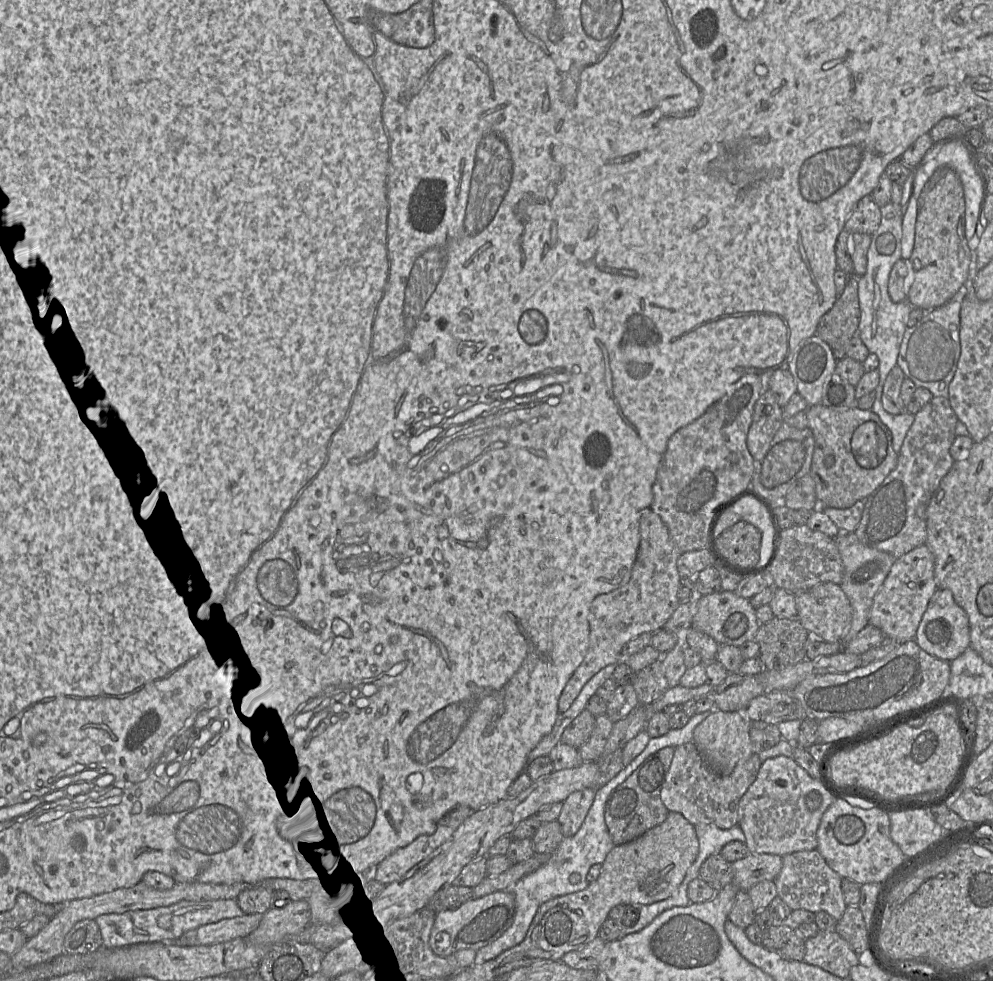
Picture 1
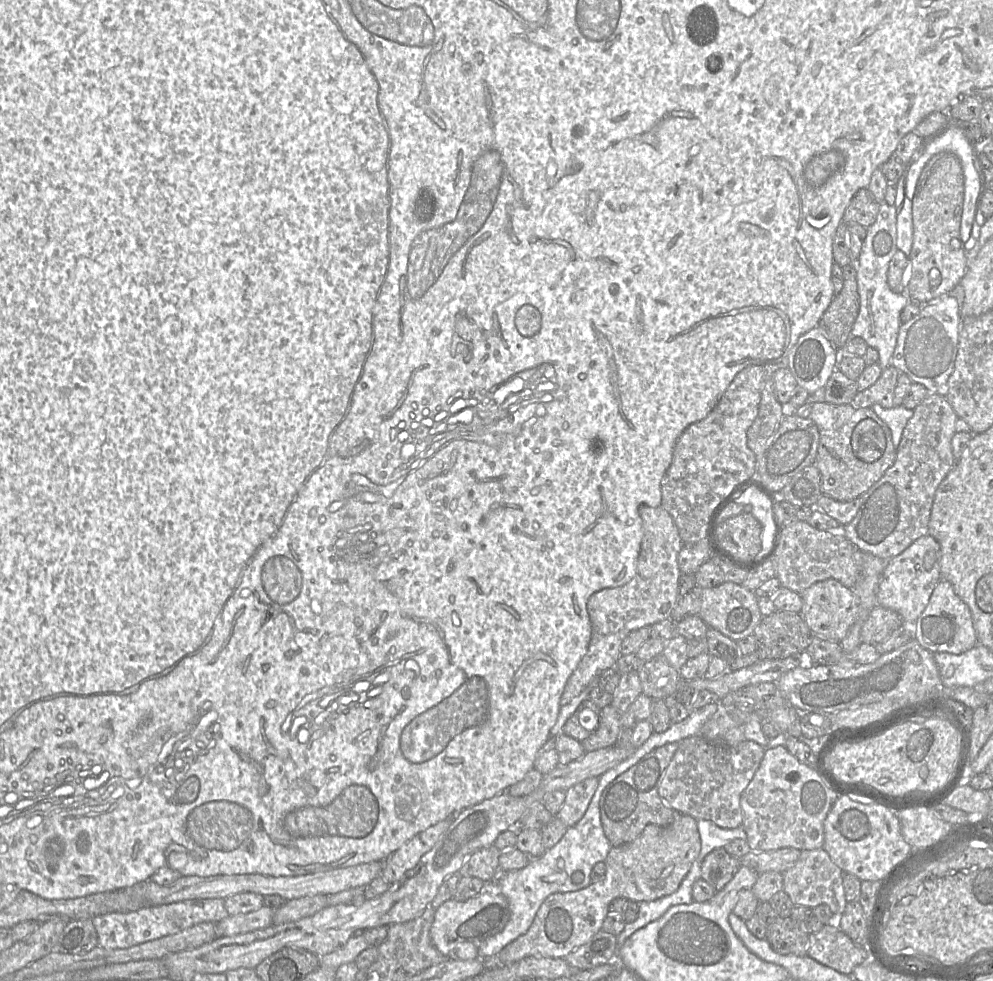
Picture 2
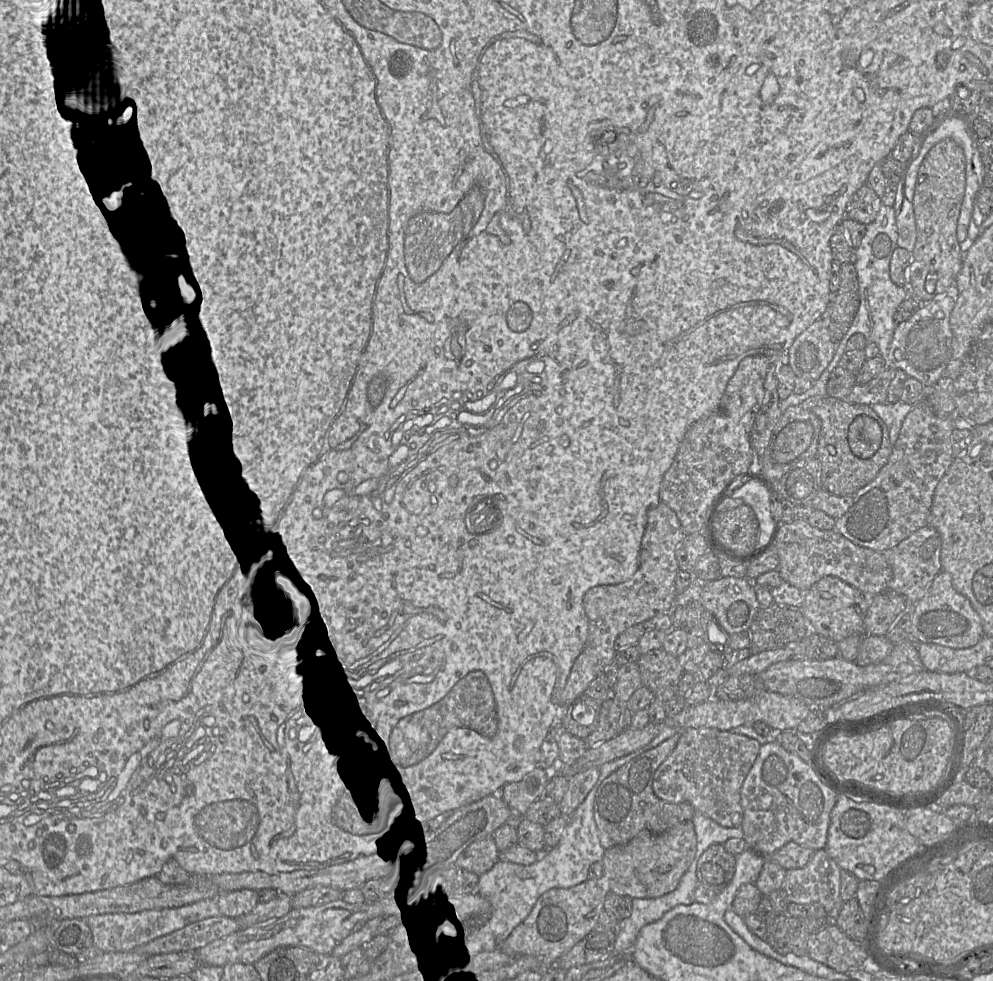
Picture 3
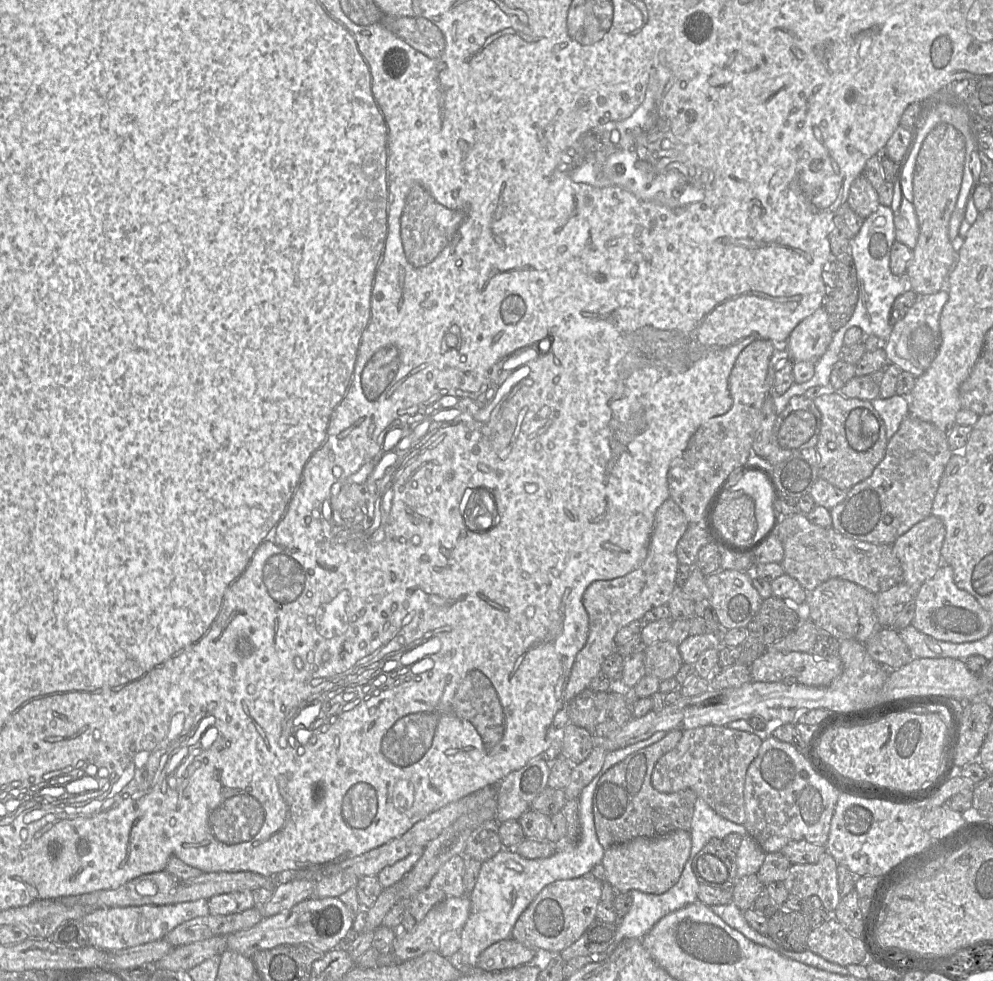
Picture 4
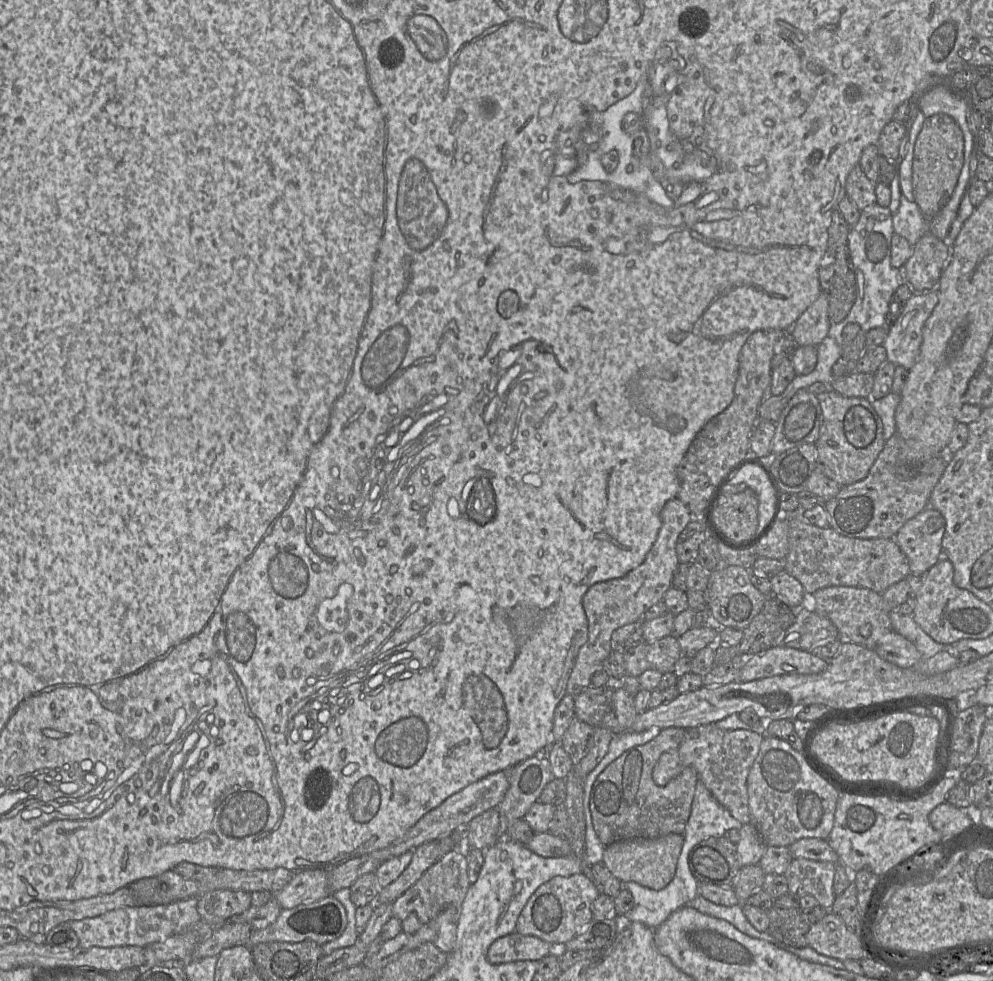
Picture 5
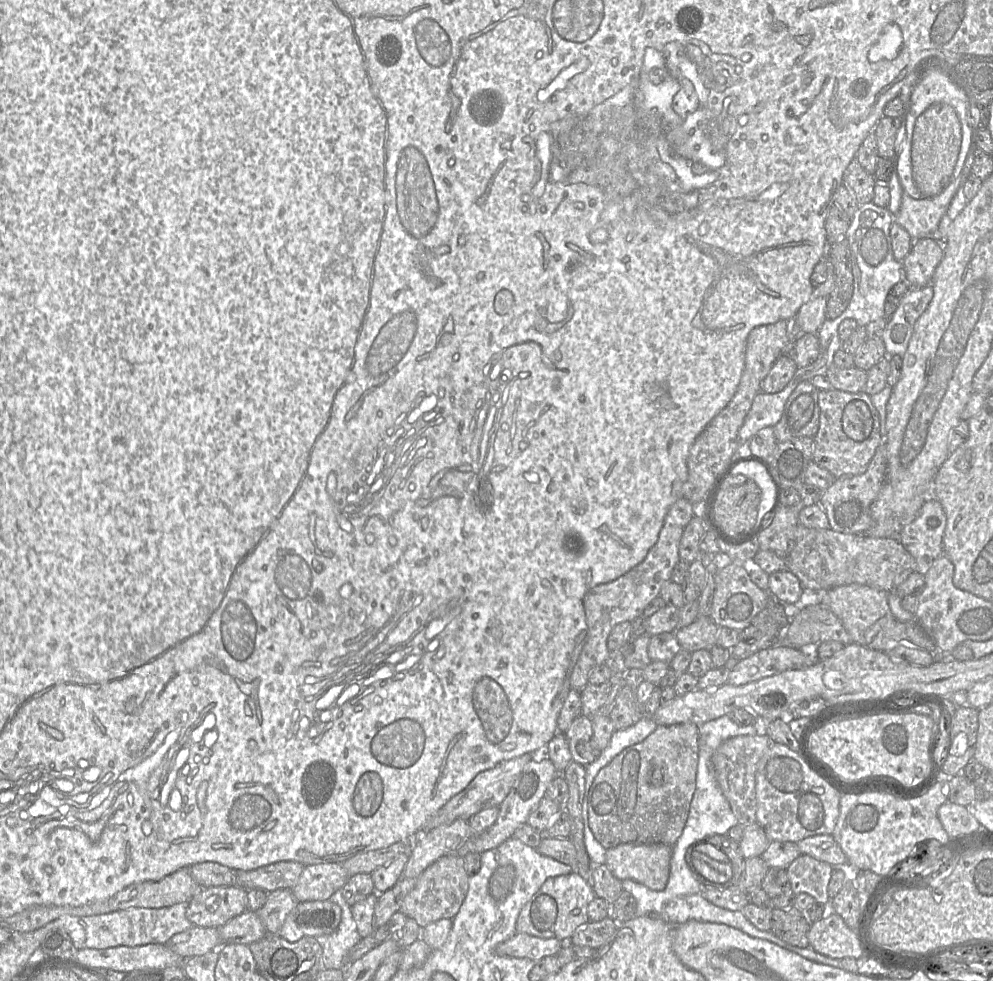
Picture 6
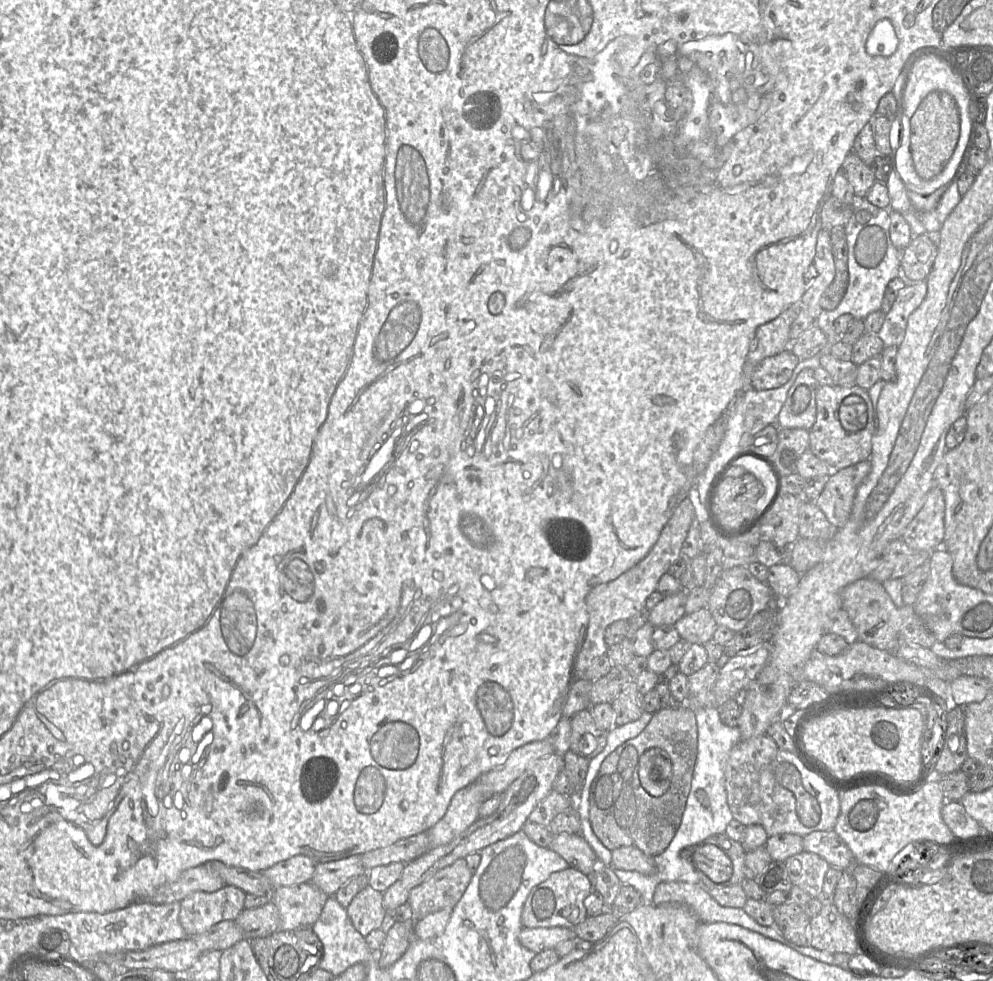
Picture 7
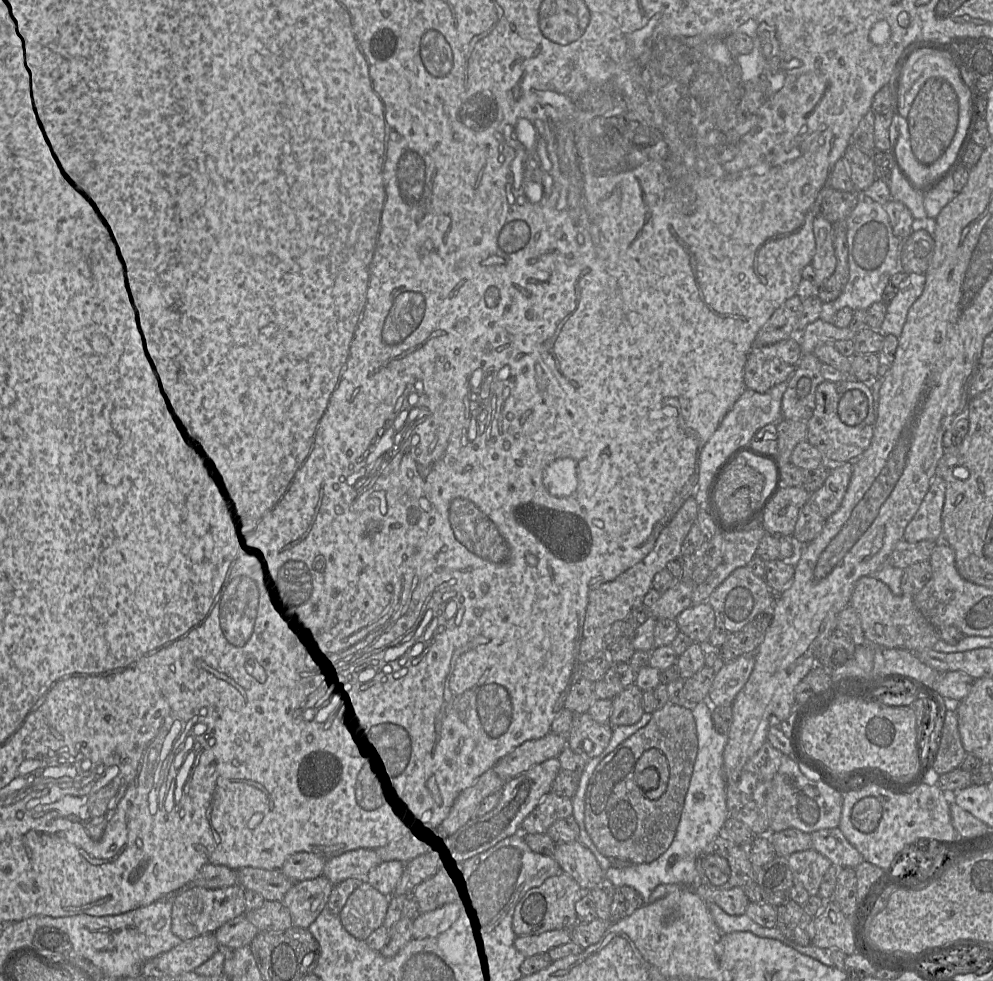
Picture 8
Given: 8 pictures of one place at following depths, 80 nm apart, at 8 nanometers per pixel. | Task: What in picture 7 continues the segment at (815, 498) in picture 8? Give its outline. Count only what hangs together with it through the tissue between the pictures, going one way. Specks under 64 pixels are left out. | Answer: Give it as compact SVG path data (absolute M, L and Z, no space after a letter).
M870 460L832 470L822 493L815 500L831 525L843 527L848 521L858 486L871 470Z

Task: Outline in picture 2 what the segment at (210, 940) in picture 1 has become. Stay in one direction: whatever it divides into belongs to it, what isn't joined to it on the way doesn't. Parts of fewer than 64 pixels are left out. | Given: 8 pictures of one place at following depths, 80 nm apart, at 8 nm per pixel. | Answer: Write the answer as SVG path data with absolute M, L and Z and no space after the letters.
M263 905L260 909L247 914L228 916L216 923L216 938L244 934L265 928L272 924L274 910Z

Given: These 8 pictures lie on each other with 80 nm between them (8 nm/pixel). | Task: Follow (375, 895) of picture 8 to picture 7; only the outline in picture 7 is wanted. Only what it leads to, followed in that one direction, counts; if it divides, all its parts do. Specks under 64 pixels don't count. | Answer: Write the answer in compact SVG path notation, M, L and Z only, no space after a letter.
M368 885L353 898L346 911L354 928L366 937L381 927L386 915L383 893Z

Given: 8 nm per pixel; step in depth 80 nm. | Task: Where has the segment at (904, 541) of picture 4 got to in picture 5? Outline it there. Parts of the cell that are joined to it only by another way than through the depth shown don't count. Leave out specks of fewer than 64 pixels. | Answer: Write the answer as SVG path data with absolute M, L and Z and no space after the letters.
M930 505L900 528L894 541L905 555L910 575L922 577L942 557L942 538L946 521Z

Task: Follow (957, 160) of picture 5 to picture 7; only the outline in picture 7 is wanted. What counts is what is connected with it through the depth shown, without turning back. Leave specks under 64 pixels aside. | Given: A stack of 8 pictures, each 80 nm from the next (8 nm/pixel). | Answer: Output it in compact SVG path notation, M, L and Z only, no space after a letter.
M933 90L921 100L915 112L908 118L908 128L914 168L922 179L933 179L945 168L956 148L960 128L965 123L968 123L967 105L962 106L960 112L954 96L948 91Z

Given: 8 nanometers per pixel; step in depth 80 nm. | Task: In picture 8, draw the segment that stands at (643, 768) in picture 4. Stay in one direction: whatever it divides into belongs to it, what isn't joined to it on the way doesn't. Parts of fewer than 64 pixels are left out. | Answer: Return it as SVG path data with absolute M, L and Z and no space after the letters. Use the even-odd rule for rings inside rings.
M667 703L652 713L647 725L620 743L595 768L585 796L585 827L601 854L609 859L621 859L633 864L650 863L671 845L685 804L698 751L697 726L689 705ZM651 749L660 750L667 758L670 776L665 793L656 800L647 798L639 786L641 755Z

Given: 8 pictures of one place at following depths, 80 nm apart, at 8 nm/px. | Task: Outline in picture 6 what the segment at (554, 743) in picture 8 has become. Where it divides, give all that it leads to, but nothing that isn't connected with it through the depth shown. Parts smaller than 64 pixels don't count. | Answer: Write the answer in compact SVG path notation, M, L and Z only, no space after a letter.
M523 754L519 757L503 761L495 767L479 773L463 790L454 795L427 821L422 832L450 824L458 819L469 820L472 816L485 808L499 807L521 774L524 766L532 759L533 754Z

